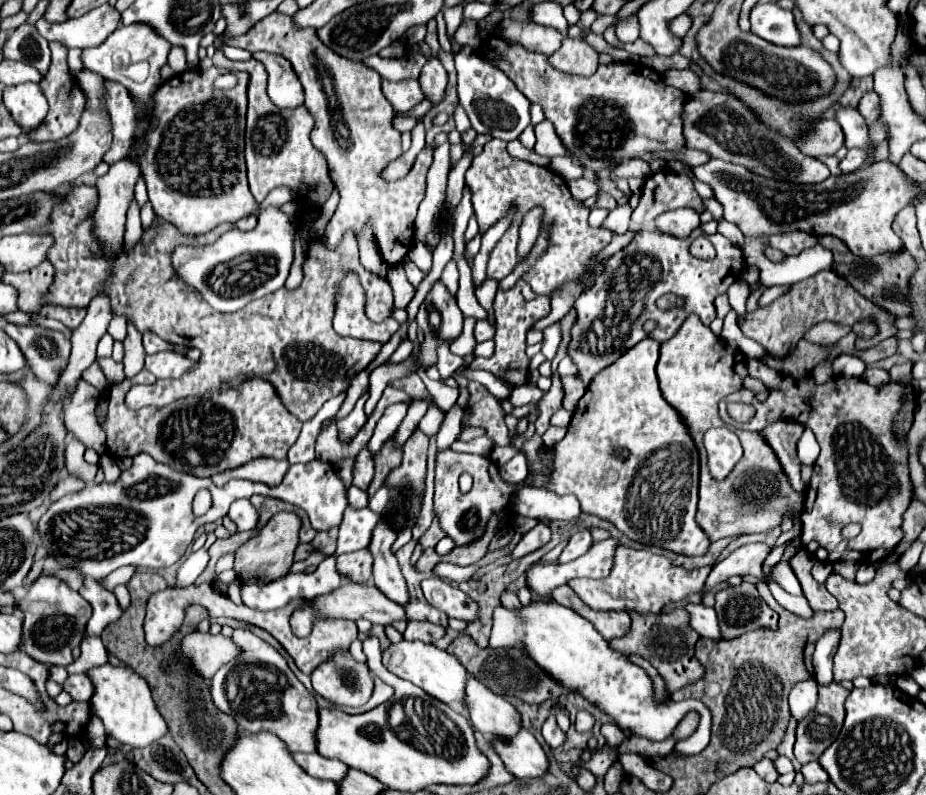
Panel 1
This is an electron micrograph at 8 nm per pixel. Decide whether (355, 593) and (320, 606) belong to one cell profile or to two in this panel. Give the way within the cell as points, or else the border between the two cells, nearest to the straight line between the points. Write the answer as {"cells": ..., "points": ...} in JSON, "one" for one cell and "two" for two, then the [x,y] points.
{"cells":"one","points":[[323,609]]}

